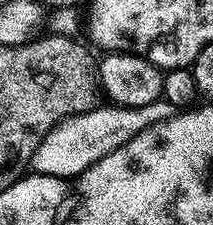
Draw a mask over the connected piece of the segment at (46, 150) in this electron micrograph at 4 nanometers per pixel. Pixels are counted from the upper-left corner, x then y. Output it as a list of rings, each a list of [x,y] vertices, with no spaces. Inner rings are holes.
[[[164,100],[143,106],[99,104],[93,110],[66,118],[59,126],[55,126],[52,132],[46,134],[40,148],[36,148],[34,153],[33,173],[74,178],[104,156],[108,156],[108,152],[116,152],[116,148],[128,144],[128,140],[132,140],[150,126],[173,118],[175,113],[176,107]]]

